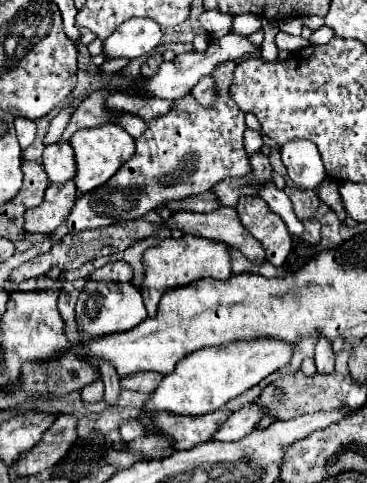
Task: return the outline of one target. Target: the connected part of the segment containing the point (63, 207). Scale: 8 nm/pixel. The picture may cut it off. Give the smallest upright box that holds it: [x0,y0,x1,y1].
[24,181,76,233]

